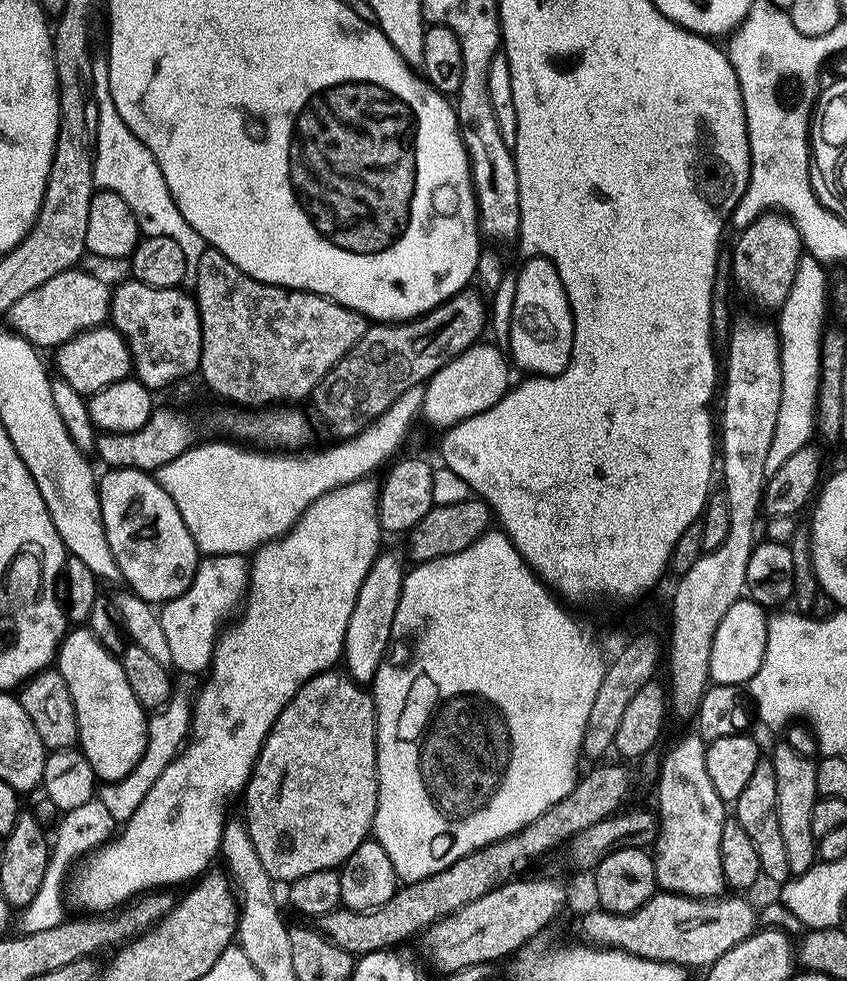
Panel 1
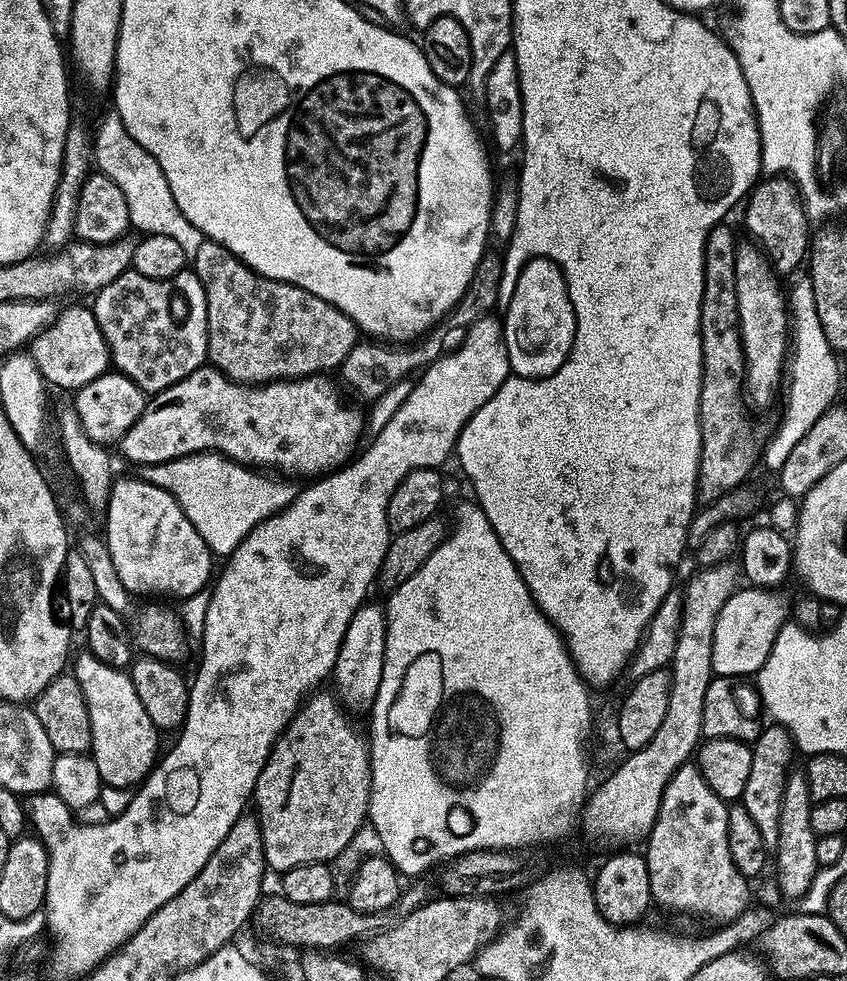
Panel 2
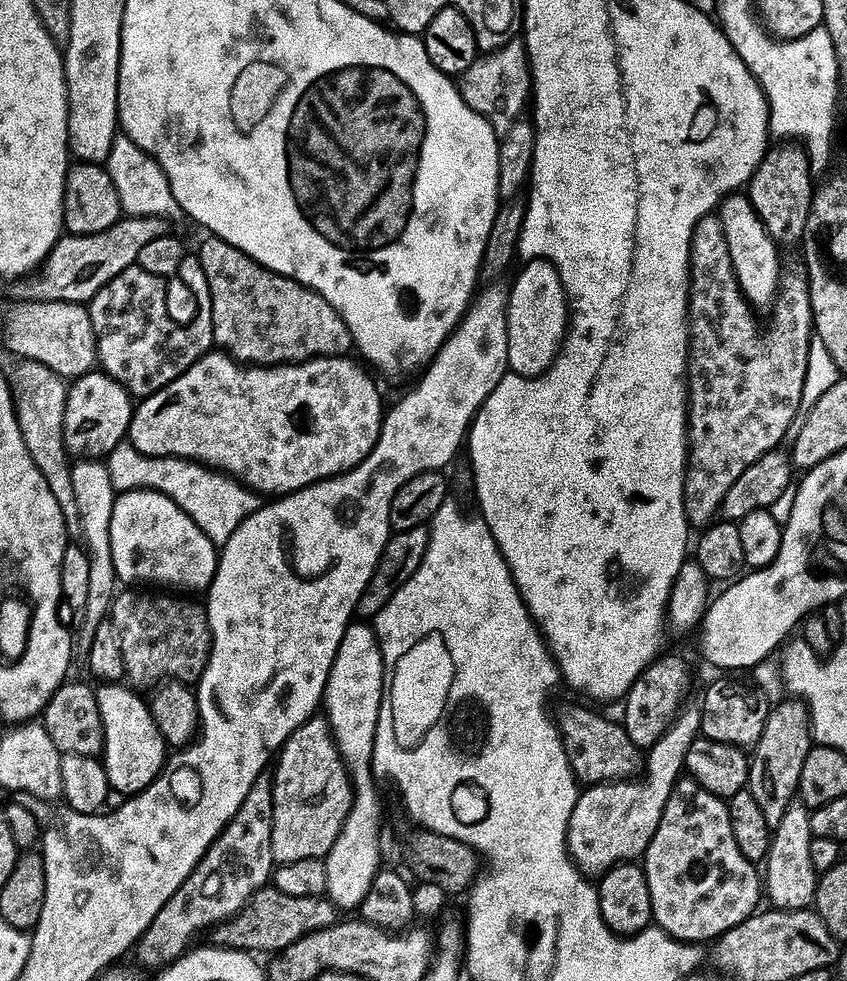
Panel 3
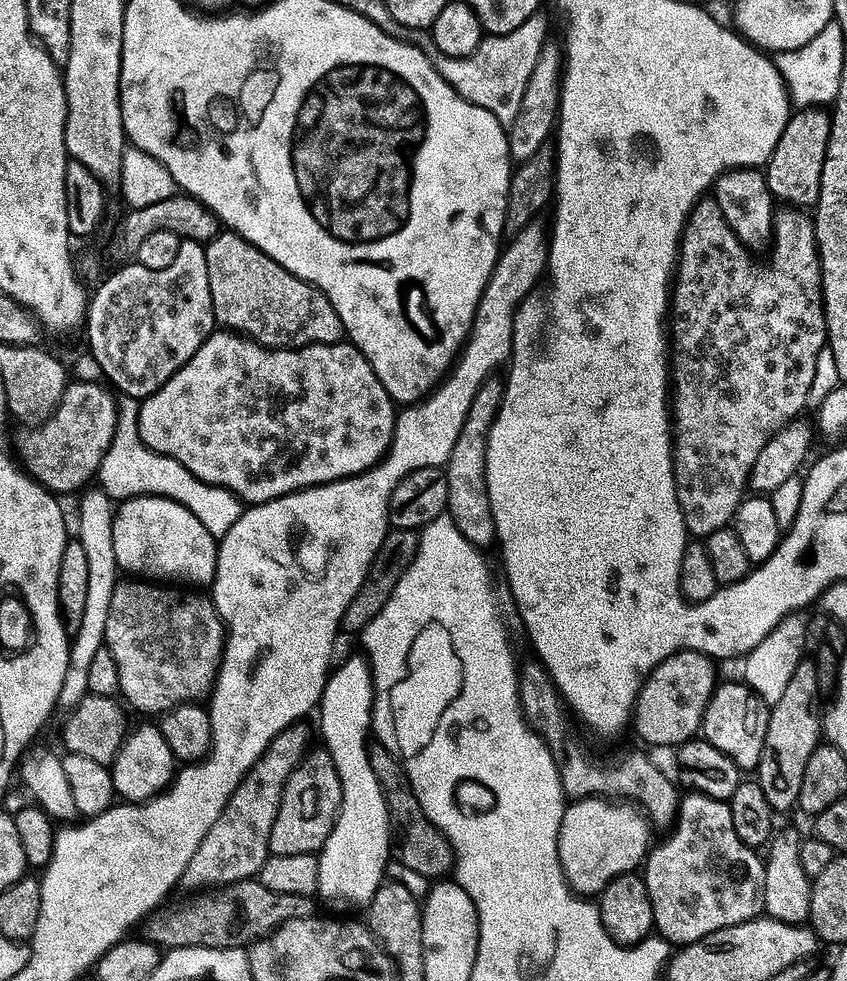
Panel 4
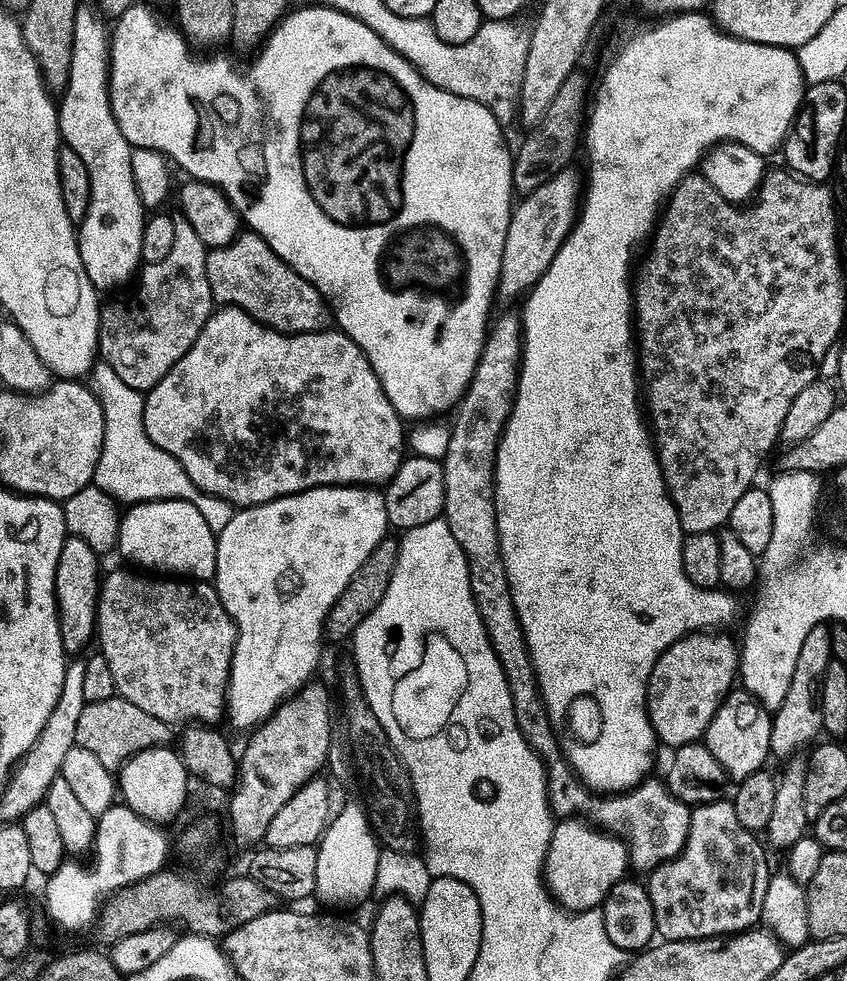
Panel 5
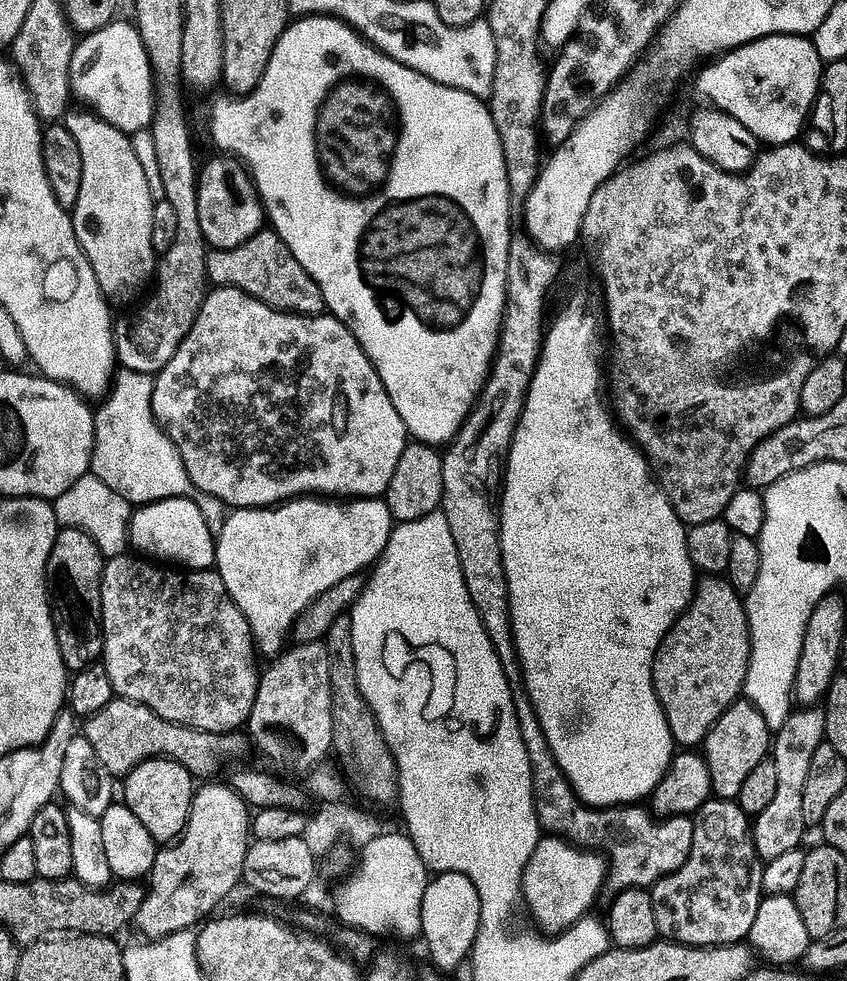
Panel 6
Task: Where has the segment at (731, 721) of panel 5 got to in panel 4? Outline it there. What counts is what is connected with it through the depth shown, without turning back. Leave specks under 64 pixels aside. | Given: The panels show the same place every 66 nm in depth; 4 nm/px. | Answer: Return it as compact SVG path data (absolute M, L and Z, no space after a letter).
M721 683L710 698L710 706L704 715L703 739L708 740L714 746L714 750L722 750L722 754L726 754L730 762L740 767L741 773L755 773L765 749L771 712L767 702L746 683Z

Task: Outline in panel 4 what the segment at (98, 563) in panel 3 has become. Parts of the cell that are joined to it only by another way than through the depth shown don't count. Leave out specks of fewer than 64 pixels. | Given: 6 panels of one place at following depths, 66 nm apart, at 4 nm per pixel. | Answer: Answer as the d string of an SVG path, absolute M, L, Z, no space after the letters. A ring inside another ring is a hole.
M101 488L87 489L81 495L78 515L81 520L79 544L83 546L89 563L89 593L86 594L86 609L80 625L77 625L73 642L69 647L66 680L59 695L58 706L69 712L77 708L89 695L90 667L98 650L105 647L107 619L110 616L111 599L120 583L119 552L114 546L116 508L114 502ZM77 632L77 634L76 634Z

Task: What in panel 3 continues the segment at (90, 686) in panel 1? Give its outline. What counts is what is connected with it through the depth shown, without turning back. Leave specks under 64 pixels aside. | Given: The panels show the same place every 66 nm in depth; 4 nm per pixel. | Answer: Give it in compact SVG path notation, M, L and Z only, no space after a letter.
M108 682L96 692L98 710L104 727L104 751L102 763L108 775L109 789L121 792L121 797L131 798L147 790L164 771L170 756L162 734L152 717L152 709L144 704L128 688Z

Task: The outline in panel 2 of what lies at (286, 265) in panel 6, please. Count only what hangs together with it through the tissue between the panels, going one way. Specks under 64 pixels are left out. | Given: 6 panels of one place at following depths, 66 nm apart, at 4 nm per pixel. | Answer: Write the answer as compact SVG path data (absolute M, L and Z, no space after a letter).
M205 239L194 271L206 290L208 307L208 359L211 367L224 373L233 384L263 386L277 382L306 380L310 376L332 374L356 348L362 333L342 310L293 284L259 276L230 250Z

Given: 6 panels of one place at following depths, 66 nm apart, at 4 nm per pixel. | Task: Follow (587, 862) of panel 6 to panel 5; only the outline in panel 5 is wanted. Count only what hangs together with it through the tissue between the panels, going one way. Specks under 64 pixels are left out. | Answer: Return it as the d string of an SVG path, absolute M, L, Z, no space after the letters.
M577 818L574 820L560 820L553 827L550 838L550 850L546 854L544 863L544 882L551 892L553 900L564 909L565 912L595 912L603 909L606 898L618 882L622 882L629 875L630 861L628 858L628 846L618 836L611 835L599 828L593 828L591 824Z

